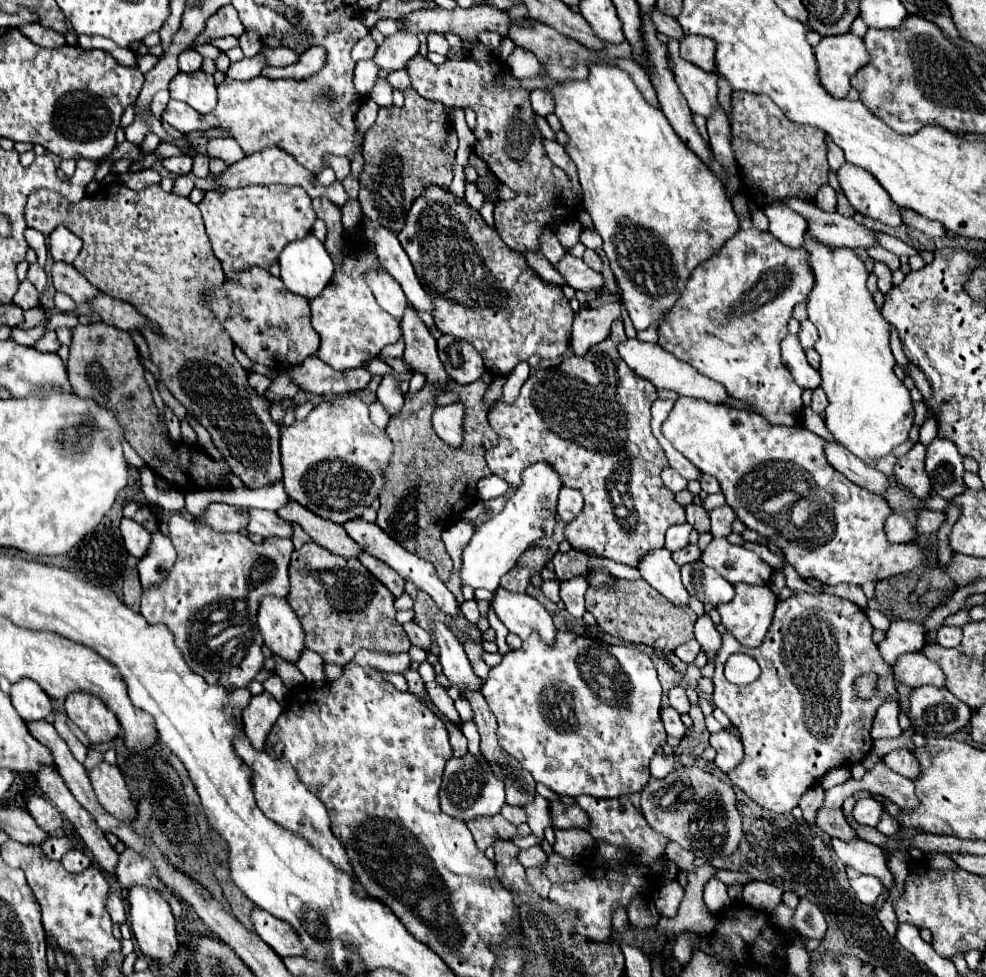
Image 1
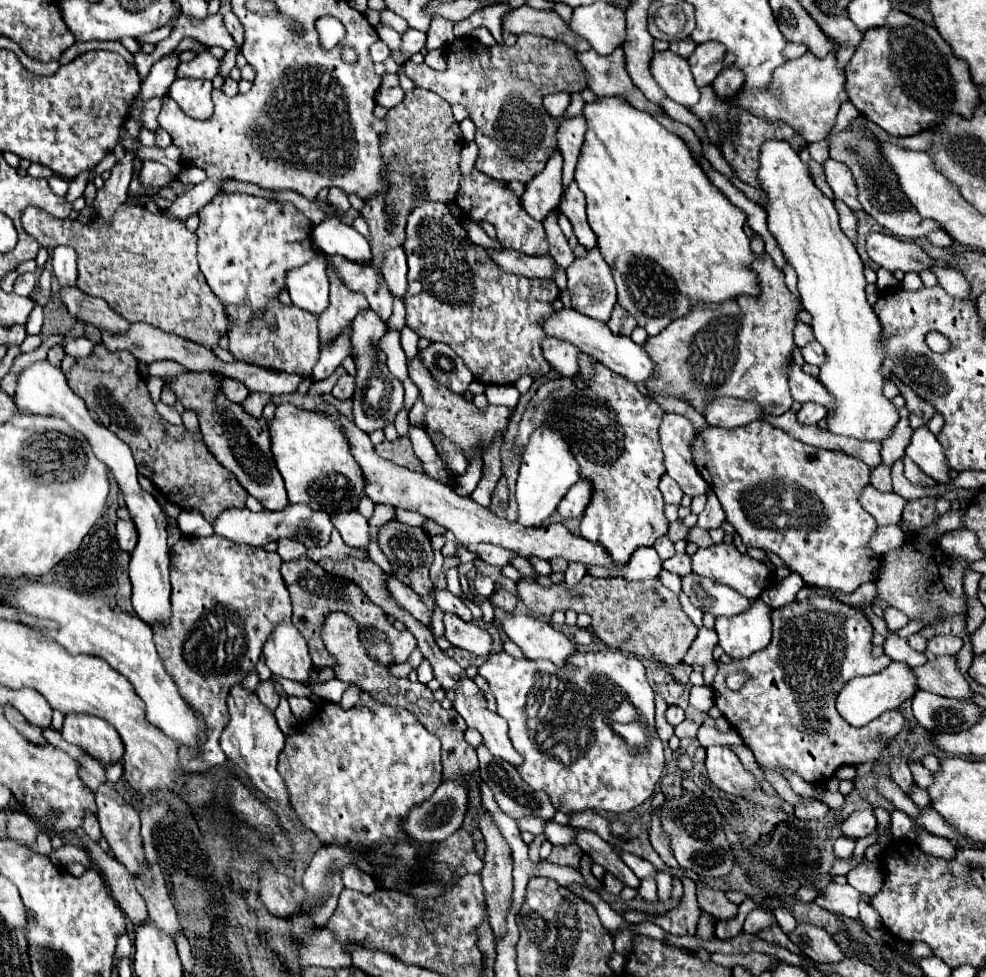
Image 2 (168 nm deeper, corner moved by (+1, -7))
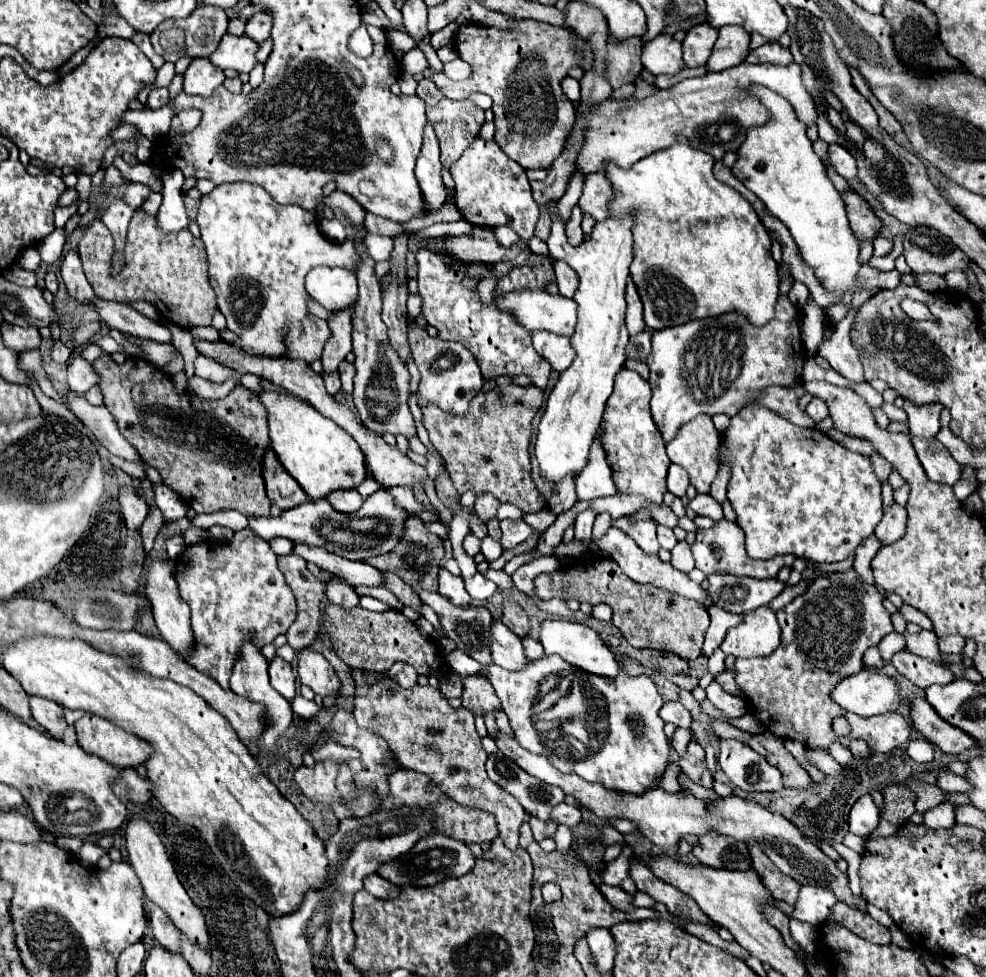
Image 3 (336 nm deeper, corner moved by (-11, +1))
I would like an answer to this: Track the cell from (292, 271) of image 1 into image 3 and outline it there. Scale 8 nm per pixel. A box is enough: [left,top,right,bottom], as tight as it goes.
[305,266,357,310]

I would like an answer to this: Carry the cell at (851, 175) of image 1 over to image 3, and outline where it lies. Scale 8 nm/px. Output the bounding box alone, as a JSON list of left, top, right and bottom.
[829,144,857,182]

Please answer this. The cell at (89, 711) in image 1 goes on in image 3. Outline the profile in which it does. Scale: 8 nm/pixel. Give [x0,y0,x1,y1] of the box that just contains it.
[75,714,151,768]

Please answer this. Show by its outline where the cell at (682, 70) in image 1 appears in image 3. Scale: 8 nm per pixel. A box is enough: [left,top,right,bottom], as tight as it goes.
[641,34,685,76]

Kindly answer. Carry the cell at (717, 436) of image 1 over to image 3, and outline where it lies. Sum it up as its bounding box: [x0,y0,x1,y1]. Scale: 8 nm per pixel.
[719,402,883,564]

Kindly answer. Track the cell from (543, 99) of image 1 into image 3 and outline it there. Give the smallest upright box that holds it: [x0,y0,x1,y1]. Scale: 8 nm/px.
[561,76,579,104]

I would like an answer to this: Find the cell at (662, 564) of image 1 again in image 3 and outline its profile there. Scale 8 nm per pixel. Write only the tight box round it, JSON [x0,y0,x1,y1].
[613,516,661,554]

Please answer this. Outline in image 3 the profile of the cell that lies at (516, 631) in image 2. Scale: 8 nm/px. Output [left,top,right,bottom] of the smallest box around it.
[539,620,619,678]

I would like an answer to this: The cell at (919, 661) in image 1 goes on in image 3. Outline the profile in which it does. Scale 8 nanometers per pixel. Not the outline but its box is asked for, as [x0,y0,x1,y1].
[831,670,901,718]

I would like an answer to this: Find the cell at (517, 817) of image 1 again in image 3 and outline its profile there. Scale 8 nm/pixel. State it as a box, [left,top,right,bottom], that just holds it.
[547,804,581,826]

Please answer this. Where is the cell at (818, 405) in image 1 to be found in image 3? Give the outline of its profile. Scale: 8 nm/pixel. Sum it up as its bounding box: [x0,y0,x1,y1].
[805,398,829,422]

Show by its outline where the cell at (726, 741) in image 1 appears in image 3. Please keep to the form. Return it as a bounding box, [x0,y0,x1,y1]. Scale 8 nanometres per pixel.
[717,738,783,792]

